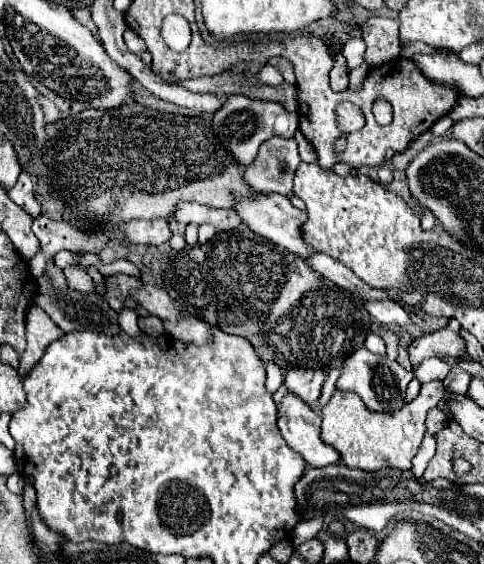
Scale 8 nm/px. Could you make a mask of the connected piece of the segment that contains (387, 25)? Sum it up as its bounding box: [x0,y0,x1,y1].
[359,16,401,66]

